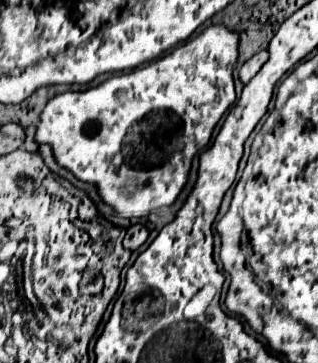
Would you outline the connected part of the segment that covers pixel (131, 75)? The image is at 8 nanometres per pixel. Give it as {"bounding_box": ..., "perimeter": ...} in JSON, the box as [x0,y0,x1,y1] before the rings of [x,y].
{"bounding_box":[35,25,239,219],"perimeter":[[[209,25],[205,27],[197,37],[173,47],[169,53],[157,57],[155,61],[149,61],[133,71],[123,71],[123,73],[117,73],[113,77],[109,77],[107,81],[103,81],[101,85],[97,87],[91,87],[91,89],[85,89],[85,91],[65,91],[65,93],[59,93],[55,97],[51,97],[45,105],[45,109],[41,111],[39,115],[39,123],[37,123],[37,131],[35,131],[35,143],[37,145],[51,145],[53,149],[53,157],[57,161],[59,167],[71,171],[79,181],[85,181],[85,183],[91,183],[97,187],[97,193],[101,197],[101,201],[105,205],[109,205],[113,209],[113,213],[117,217],[123,217],[123,219],[139,219],[139,217],[145,217],[149,215],[151,211],[157,211],[161,207],[167,207],[167,205],[173,205],[175,199],[179,197],[179,193],[183,191],[187,179],[189,179],[189,171],[191,171],[191,163],[193,163],[193,157],[203,149],[207,147],[209,139],[211,139],[211,133],[215,129],[215,125],[219,123],[219,119],[223,117],[223,113],[233,105],[235,101],[235,87],[233,87],[233,65],[239,57],[239,33],[235,31],[229,31],[225,25]]]}

